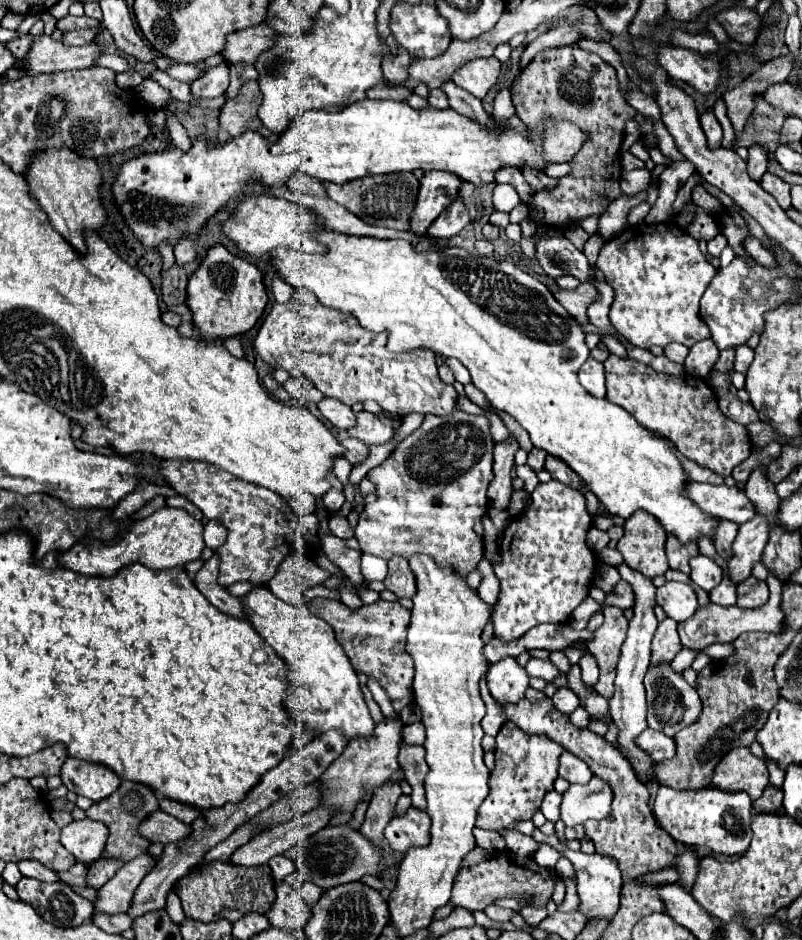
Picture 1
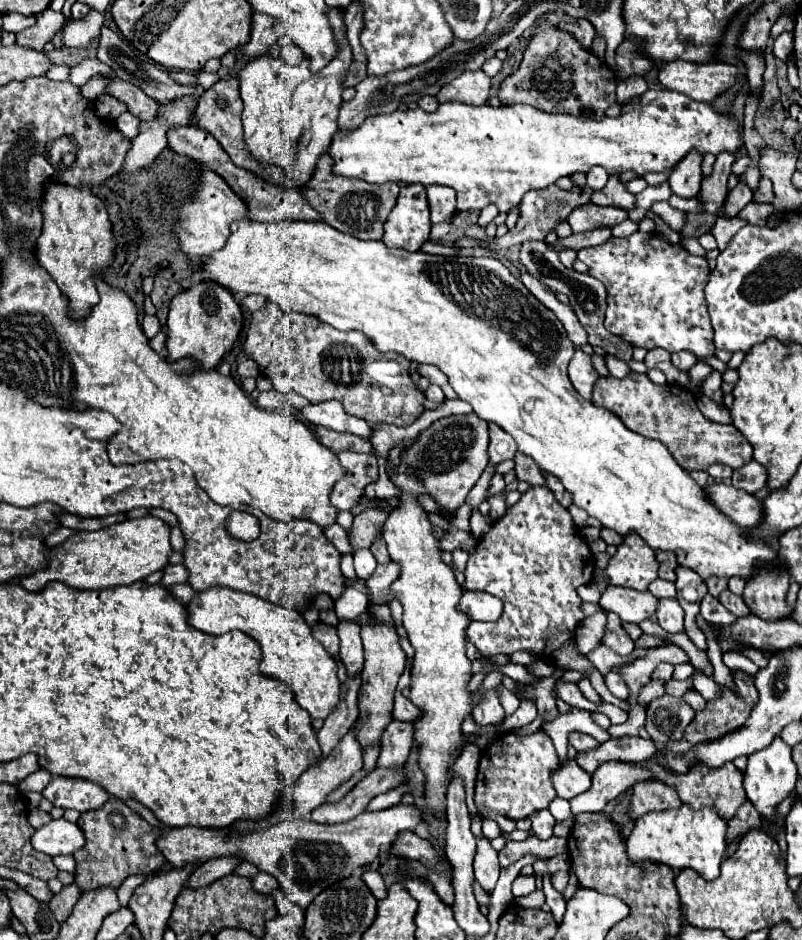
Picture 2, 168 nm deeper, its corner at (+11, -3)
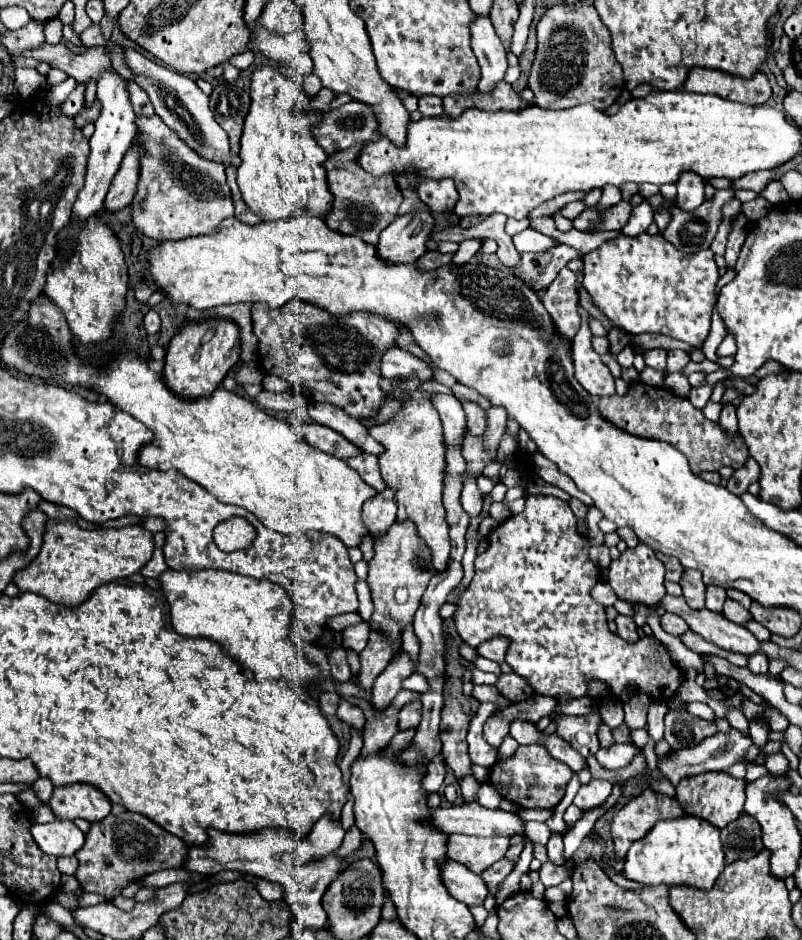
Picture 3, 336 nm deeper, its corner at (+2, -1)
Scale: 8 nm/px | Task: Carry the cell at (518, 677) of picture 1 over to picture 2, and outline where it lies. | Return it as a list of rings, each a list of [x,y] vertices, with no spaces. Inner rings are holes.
[[[489,689],[489,691],[483,691],[483,701],[471,711],[473,713],[473,721],[481,727],[489,727],[489,725],[499,725],[505,717],[505,711],[499,703],[499,697],[497,697],[497,691],[495,689]]]

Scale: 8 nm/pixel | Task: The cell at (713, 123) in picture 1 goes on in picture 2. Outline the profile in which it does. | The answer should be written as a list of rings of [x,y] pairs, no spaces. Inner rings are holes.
[[[691,151],[681,163],[671,171],[669,175],[669,187],[675,195],[691,199],[699,195],[699,185],[701,185],[701,155],[697,151]]]

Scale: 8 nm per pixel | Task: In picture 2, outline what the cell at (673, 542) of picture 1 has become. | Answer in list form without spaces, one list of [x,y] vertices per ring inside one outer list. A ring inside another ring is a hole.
[[[655,551],[655,557],[659,561],[659,577],[667,581],[675,581],[675,569],[677,569],[675,555],[667,551]]]

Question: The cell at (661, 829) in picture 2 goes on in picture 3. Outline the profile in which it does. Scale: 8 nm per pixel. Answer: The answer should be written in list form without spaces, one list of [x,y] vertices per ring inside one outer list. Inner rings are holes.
[[[682,815],[674,821],[658,821],[646,837],[634,841],[626,853],[624,877],[642,885],[692,885],[710,889],[726,867],[720,829],[694,815]]]

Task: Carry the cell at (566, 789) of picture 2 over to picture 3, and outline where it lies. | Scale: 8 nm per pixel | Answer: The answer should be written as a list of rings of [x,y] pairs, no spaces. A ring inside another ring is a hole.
[[[590,779],[590,783],[580,785],[576,797],[574,797],[574,805],[580,809],[592,809],[598,807],[600,803],[604,803],[608,799],[612,791],[612,783],[610,781],[602,781],[602,779]]]

